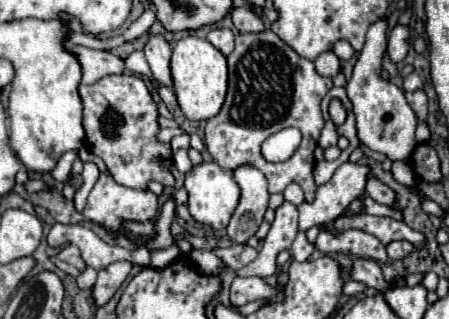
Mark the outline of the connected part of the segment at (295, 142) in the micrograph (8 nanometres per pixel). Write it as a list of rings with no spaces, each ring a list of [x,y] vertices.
[[[288,127],[270,135],[262,143],[262,157],[270,163],[280,163],[280,161],[286,161],[296,151],[298,145],[300,145],[300,133]]]

